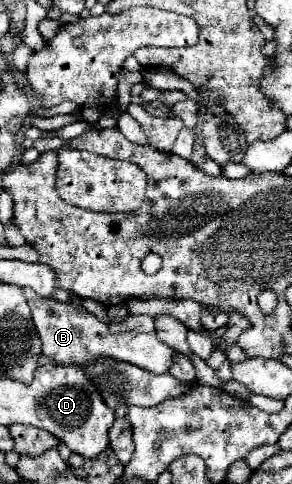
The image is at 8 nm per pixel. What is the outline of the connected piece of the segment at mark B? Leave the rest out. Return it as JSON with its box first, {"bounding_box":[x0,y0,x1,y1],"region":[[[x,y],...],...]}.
{"bounding_box":[22,288,176,374],"region":[[[22,288],[26,302],[32,308],[32,320],[36,332],[42,340],[42,354],[52,356],[58,364],[82,364],[98,356],[108,356],[114,360],[132,362],[152,374],[166,374],[172,366],[176,350],[166,346],[156,338],[154,318],[150,316],[128,316],[120,324],[106,324],[98,320],[84,308],[68,306],[68,302],[58,302],[54,298],[42,298],[32,288]]]}

